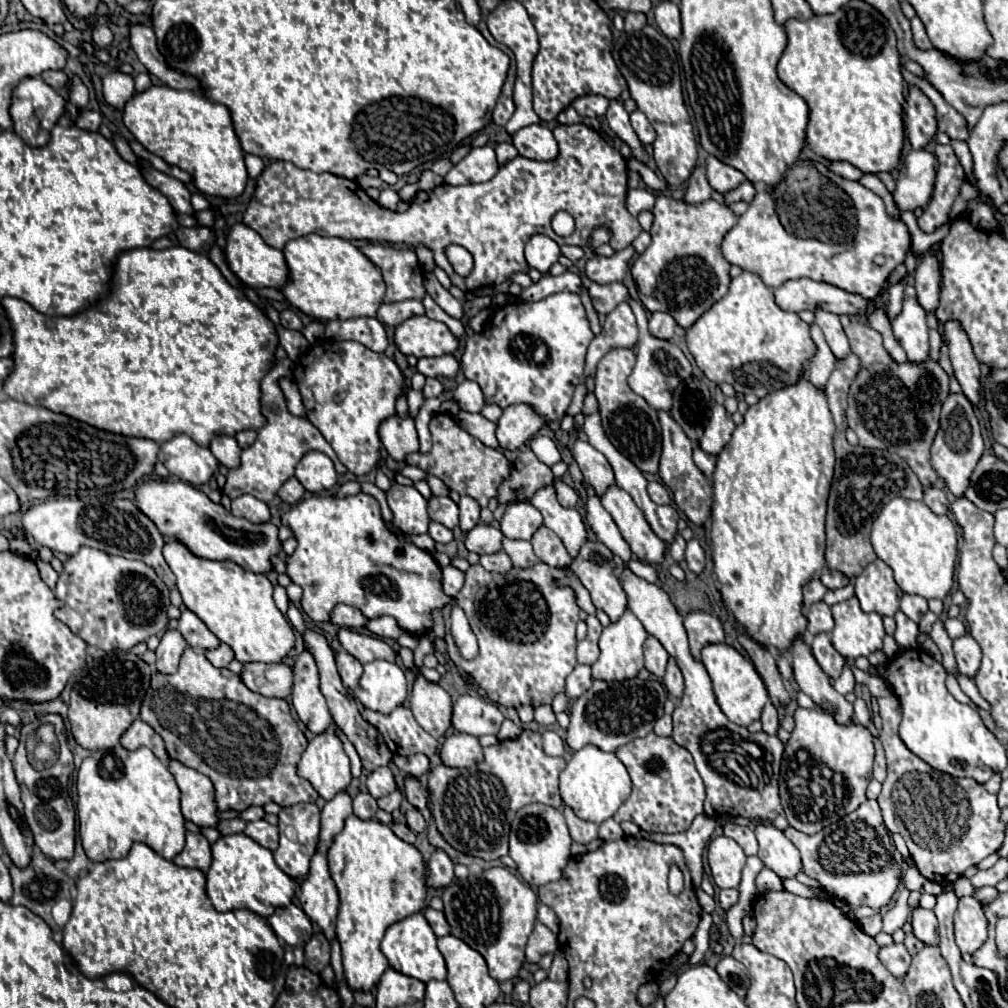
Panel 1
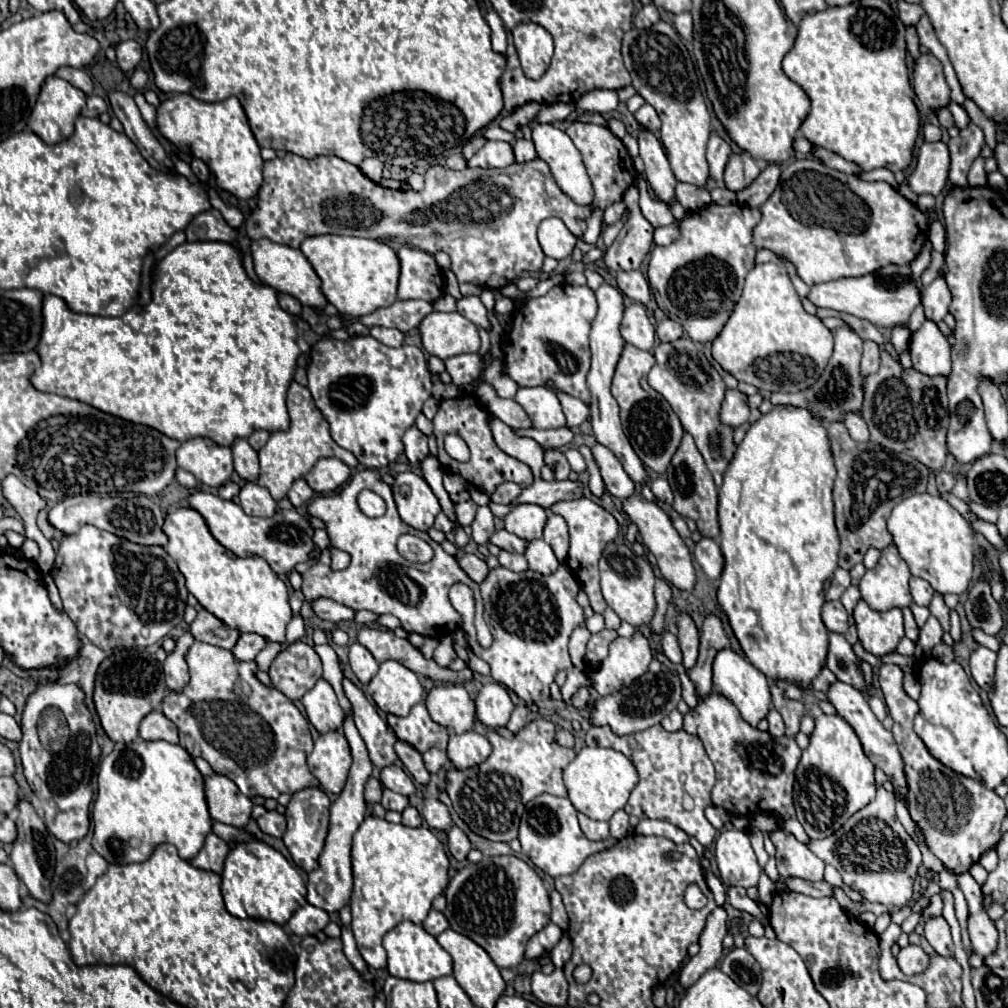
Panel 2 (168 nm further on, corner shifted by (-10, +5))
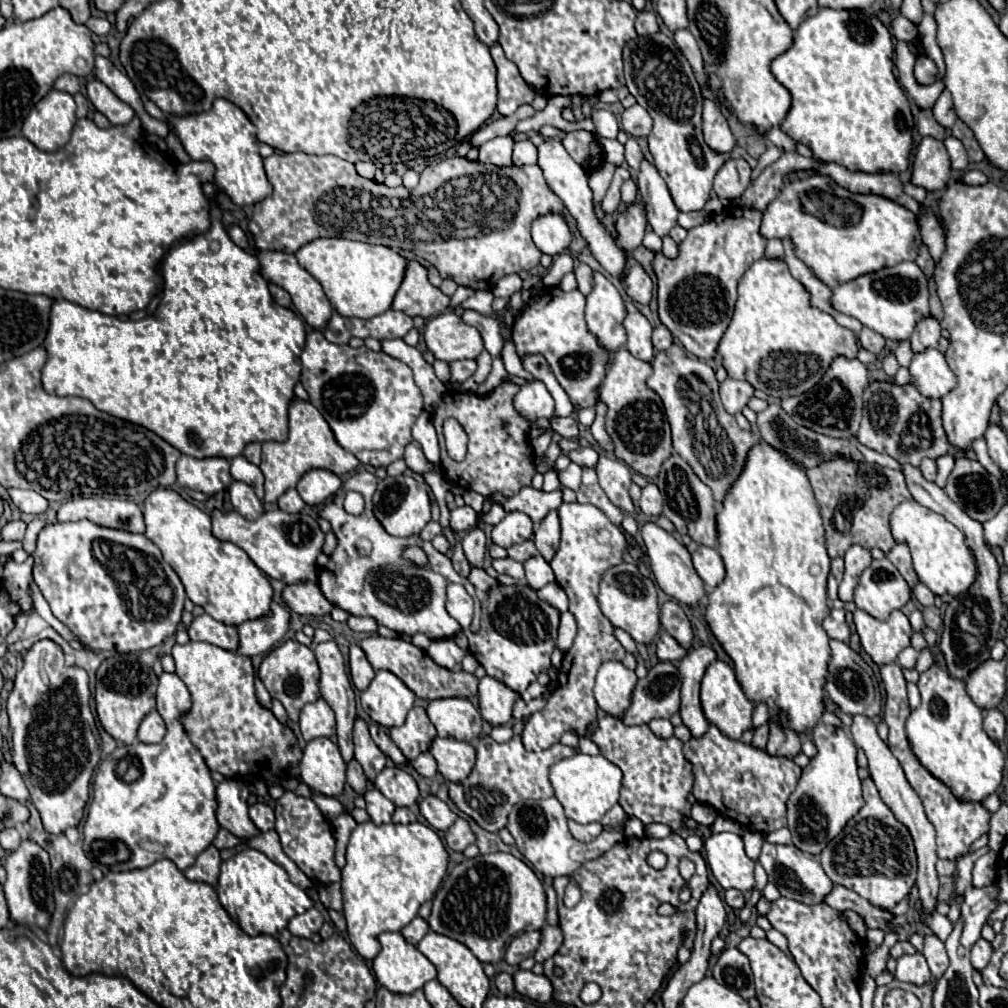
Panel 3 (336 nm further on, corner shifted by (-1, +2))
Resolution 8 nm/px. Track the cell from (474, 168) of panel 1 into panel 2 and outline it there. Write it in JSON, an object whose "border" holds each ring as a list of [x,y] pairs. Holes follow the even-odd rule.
{"border":[[[487,141],[471,159],[469,167],[509,167],[515,163],[513,147],[505,141]]]}

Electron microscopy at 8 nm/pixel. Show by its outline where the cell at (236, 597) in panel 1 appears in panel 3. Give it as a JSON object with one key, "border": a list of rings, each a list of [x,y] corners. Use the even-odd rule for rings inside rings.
{"border":[[[160,488],[144,502],[144,522],[146,536],[160,548],[164,560],[180,576],[186,596],[196,606],[202,606],[214,620],[228,626],[240,626],[242,622],[270,614],[274,596],[272,584],[242,548],[212,536],[210,516],[206,512],[186,502],[178,492]]]}

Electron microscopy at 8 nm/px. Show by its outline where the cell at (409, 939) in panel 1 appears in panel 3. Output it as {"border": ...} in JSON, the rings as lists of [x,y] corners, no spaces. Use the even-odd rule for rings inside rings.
{"border":[[[382,932],[378,936],[378,942],[382,944],[380,954],[372,962],[372,970],[376,980],[386,986],[390,992],[396,994],[410,994],[414,990],[420,990],[426,982],[436,978],[436,966],[410,942],[400,932]]]}

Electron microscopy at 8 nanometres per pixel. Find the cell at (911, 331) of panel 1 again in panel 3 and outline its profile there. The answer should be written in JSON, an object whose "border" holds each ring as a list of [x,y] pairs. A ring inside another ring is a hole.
{"border":[[[936,348],[916,352],[908,370],[912,376],[912,384],[928,398],[942,398],[942,394],[946,394],[946,390],[952,390],[956,382],[954,372],[948,368],[944,354]]]}

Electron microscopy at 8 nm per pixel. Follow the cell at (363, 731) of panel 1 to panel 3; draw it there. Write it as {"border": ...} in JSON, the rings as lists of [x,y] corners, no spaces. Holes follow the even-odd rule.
{"border":[[[356,718],[356,722],[354,722],[354,746],[356,746],[354,758],[360,762],[366,776],[370,780],[374,780],[376,774],[386,766],[386,756],[374,744],[374,740],[368,732],[368,722],[362,718]]]}

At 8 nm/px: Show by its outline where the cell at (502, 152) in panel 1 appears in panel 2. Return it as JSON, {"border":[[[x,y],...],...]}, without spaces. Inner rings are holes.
{"border":[[[517,139],[517,141],[513,143],[513,151],[515,151],[515,159],[517,159],[519,163],[525,163],[525,161],[531,161],[531,159],[537,157],[533,141],[527,141],[527,139]]]}

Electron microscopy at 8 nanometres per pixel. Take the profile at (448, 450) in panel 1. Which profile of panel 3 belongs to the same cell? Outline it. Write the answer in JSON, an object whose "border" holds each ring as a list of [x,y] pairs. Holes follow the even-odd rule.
{"border":[[[502,384],[490,396],[478,396],[478,394],[466,394],[450,390],[444,394],[442,402],[434,410],[432,422],[438,432],[440,440],[440,456],[442,456],[442,474],[450,484],[456,484],[466,490],[474,490],[482,496],[488,496],[492,492],[500,492],[506,498],[514,496],[520,488],[530,486],[530,480],[536,472],[532,464],[532,448],[526,442],[526,430],[528,422],[514,410],[512,398],[518,392],[516,384]],[[446,418],[454,418],[460,422],[464,432],[468,434],[468,452],[462,462],[456,462],[446,452],[444,432],[442,424]],[[502,418],[506,418],[506,428],[502,428]]]}

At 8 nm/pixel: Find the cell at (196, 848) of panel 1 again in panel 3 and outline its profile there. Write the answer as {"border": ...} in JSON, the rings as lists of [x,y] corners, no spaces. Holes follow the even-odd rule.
{"border":[[[208,846],[184,874],[188,880],[198,880],[198,882],[206,882],[210,886],[216,886],[220,864],[222,864],[222,858],[220,858],[218,848]]]}

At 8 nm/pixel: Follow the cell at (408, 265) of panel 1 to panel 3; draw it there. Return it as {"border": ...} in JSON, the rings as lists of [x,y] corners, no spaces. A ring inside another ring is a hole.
{"border":[[[408,260],[404,280],[394,296],[392,308],[406,314],[434,318],[448,310],[450,298],[432,286],[428,280],[428,270],[418,260]]]}

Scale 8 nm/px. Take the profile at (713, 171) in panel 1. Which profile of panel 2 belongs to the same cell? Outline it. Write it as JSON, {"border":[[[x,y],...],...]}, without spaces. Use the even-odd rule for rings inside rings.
{"border":[[[733,153],[725,167],[725,185],[729,191],[741,191],[753,183],[761,165],[747,153]]]}

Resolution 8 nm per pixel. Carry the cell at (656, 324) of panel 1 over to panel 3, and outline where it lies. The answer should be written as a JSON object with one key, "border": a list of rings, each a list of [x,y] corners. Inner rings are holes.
{"border":[[[658,324],[656,328],[654,328],[654,334],[652,334],[652,342],[654,342],[654,348],[656,350],[666,350],[666,348],[670,348],[672,346],[672,334],[670,334],[670,330],[664,326],[664,324]]]}

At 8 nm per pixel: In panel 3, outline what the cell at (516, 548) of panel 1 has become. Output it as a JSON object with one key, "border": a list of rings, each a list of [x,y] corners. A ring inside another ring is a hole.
{"border":[[[540,554],[530,556],[524,562],[524,570],[526,570],[526,580],[532,588],[542,588],[542,586],[554,582],[554,572],[552,572],[550,564]]]}

